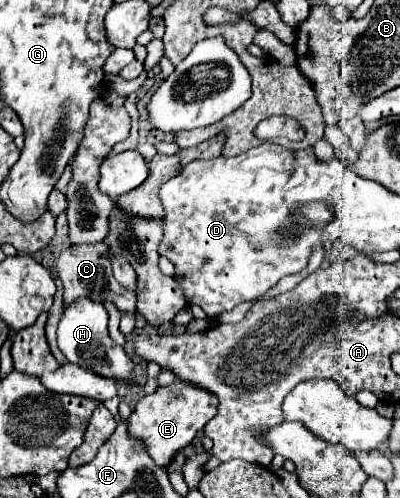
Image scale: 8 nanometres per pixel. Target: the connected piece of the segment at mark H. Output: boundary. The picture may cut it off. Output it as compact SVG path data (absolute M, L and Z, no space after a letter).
M82 297L74 305L70 305L62 313L62 319L58 325L58 345L70 363L78 363L86 371L92 369L100 377L110 377L116 383L122 383L126 387L134 387L134 383L132 383L134 361L124 351L124 347L118 347L110 339L110 335L108 335L108 311L102 303L88 301L88 297Z

